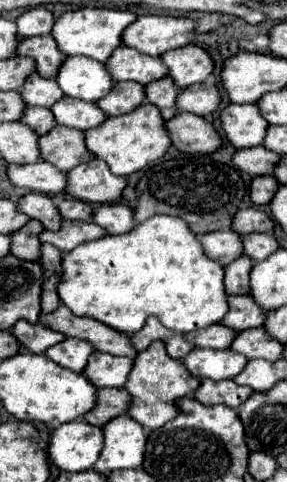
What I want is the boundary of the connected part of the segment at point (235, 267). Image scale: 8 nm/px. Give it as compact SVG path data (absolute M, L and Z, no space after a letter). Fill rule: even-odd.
M246 255L238 257L230 265L226 265L226 293L228 295L246 295L250 289L250 271L252 271L254 261L248 259Z

